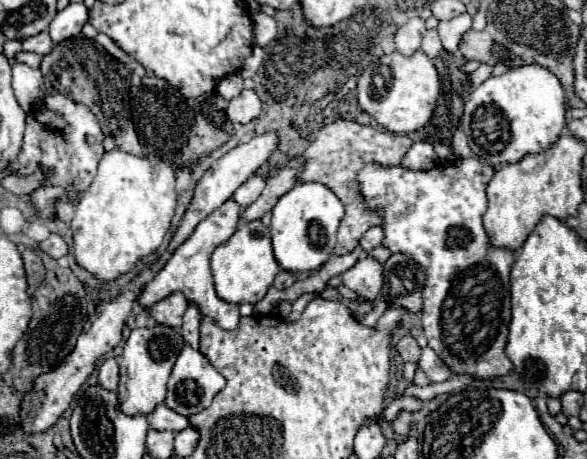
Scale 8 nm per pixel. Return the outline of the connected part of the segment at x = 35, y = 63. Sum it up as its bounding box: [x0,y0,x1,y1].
[16,51,42,69]

